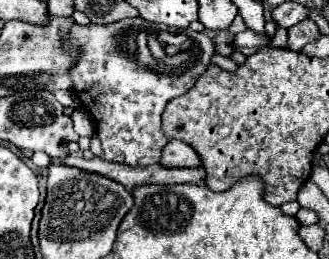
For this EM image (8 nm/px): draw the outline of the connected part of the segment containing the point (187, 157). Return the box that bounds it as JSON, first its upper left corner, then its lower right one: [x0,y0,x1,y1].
[159,140,201,168]

